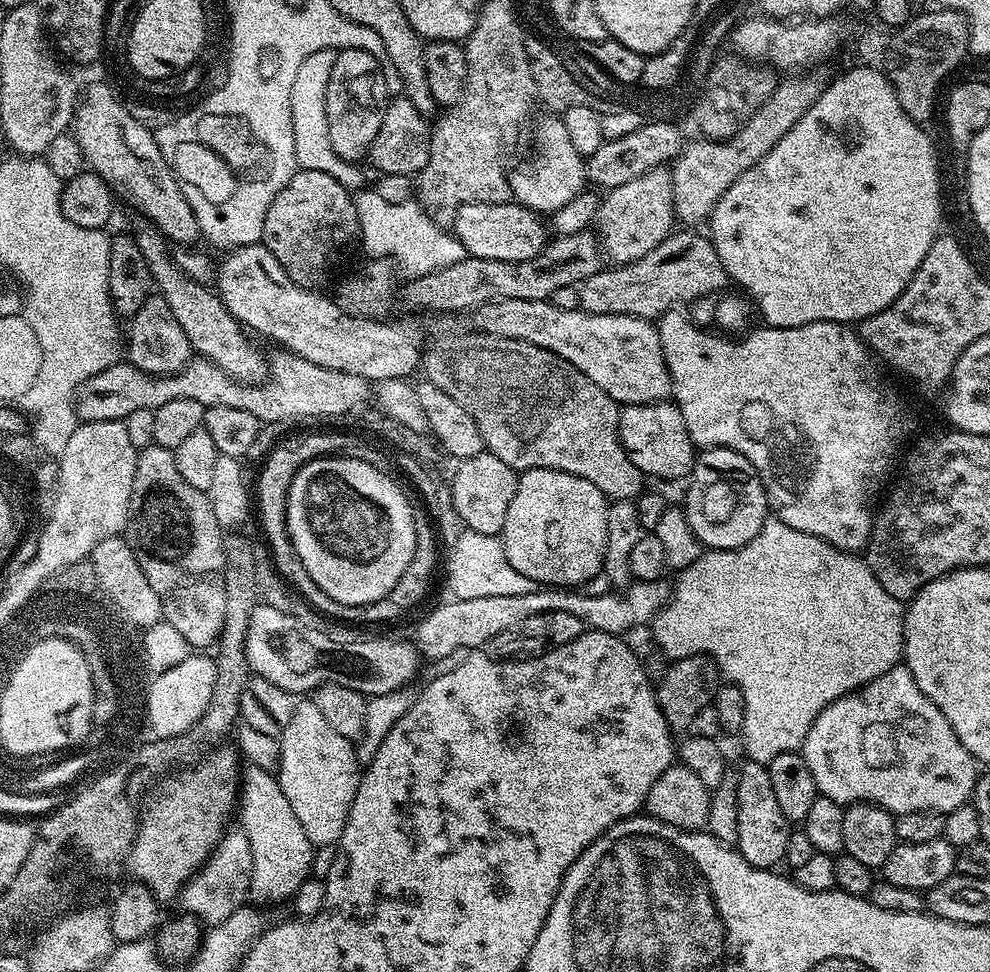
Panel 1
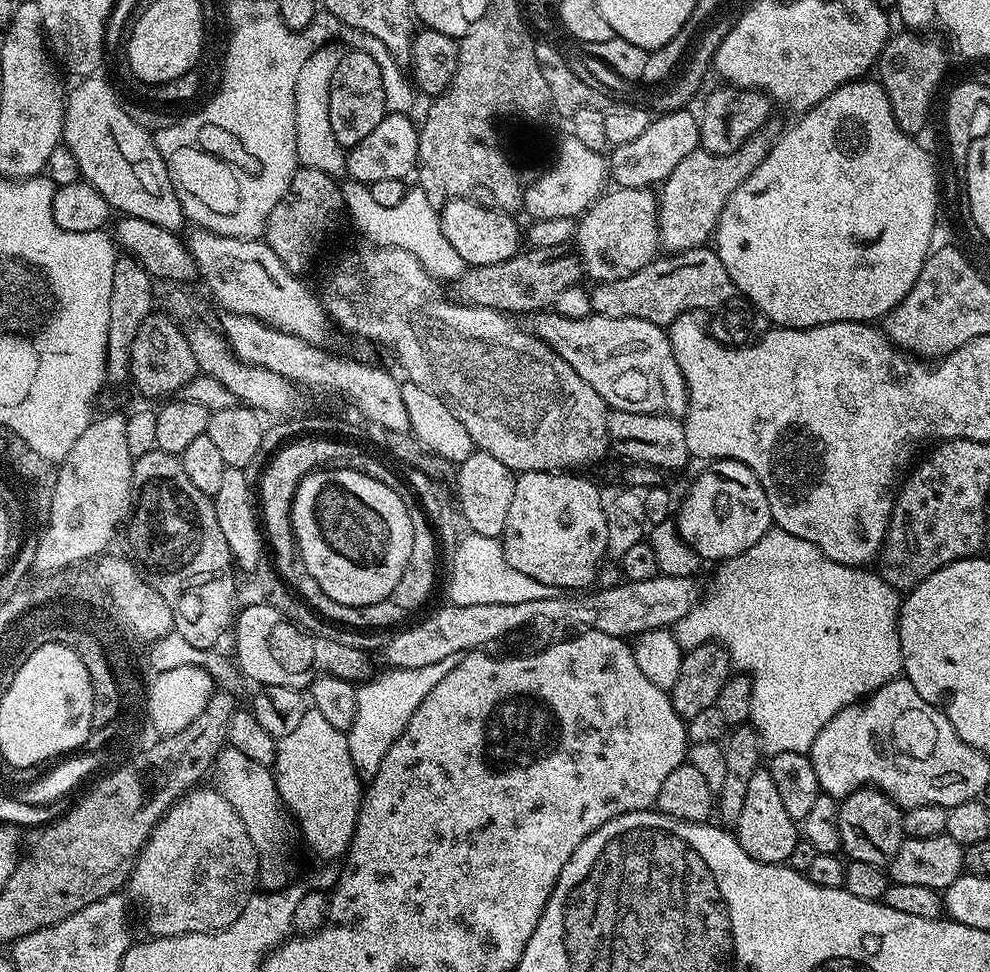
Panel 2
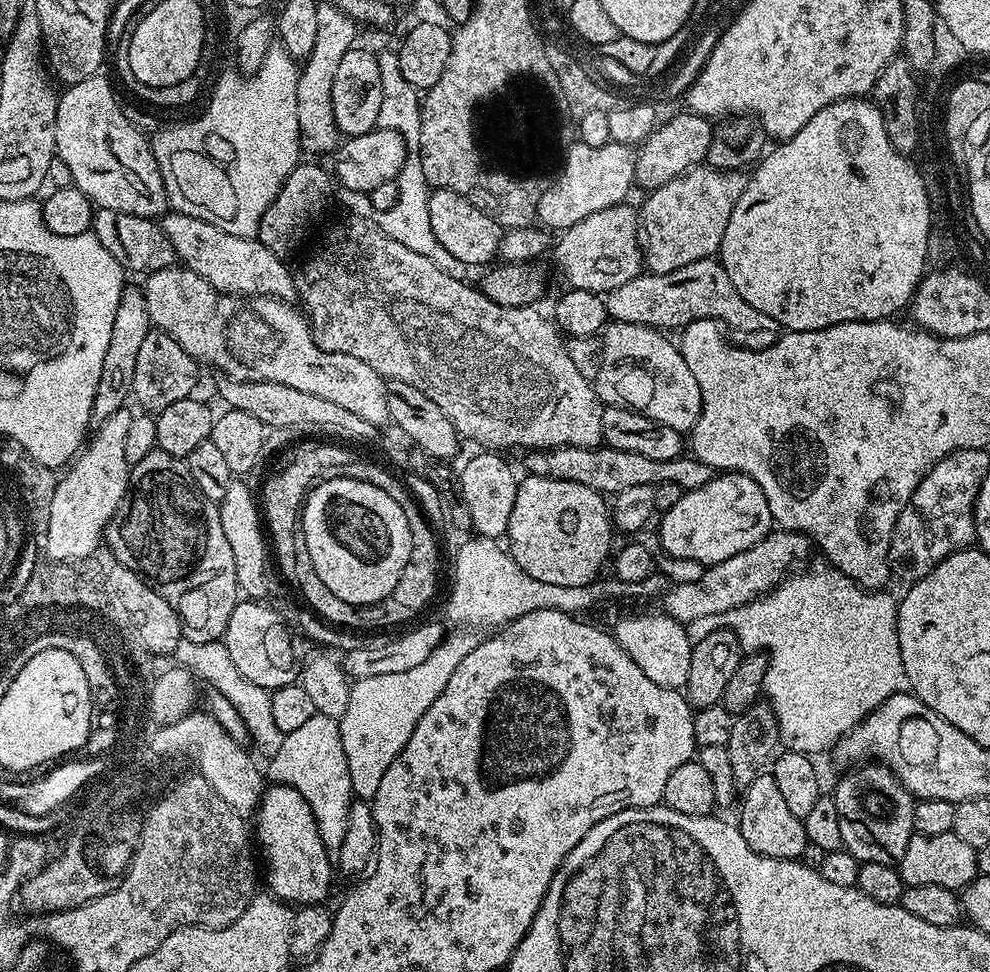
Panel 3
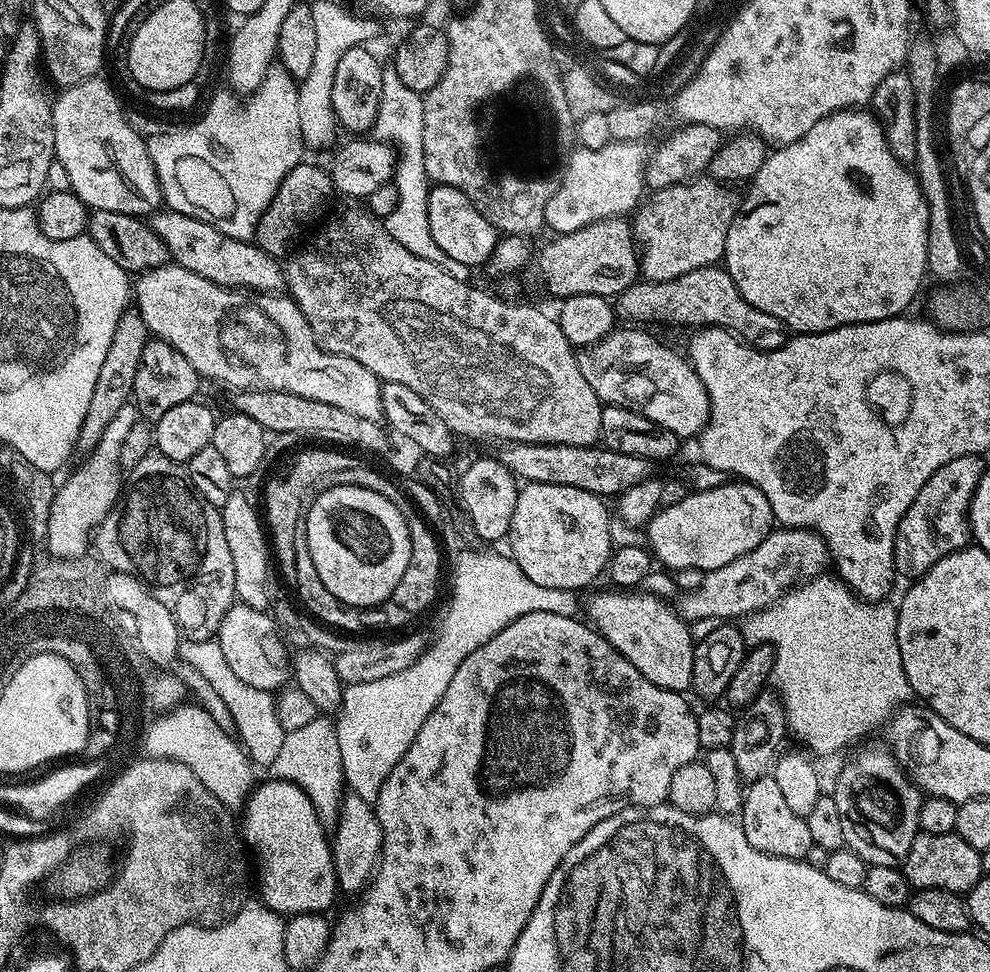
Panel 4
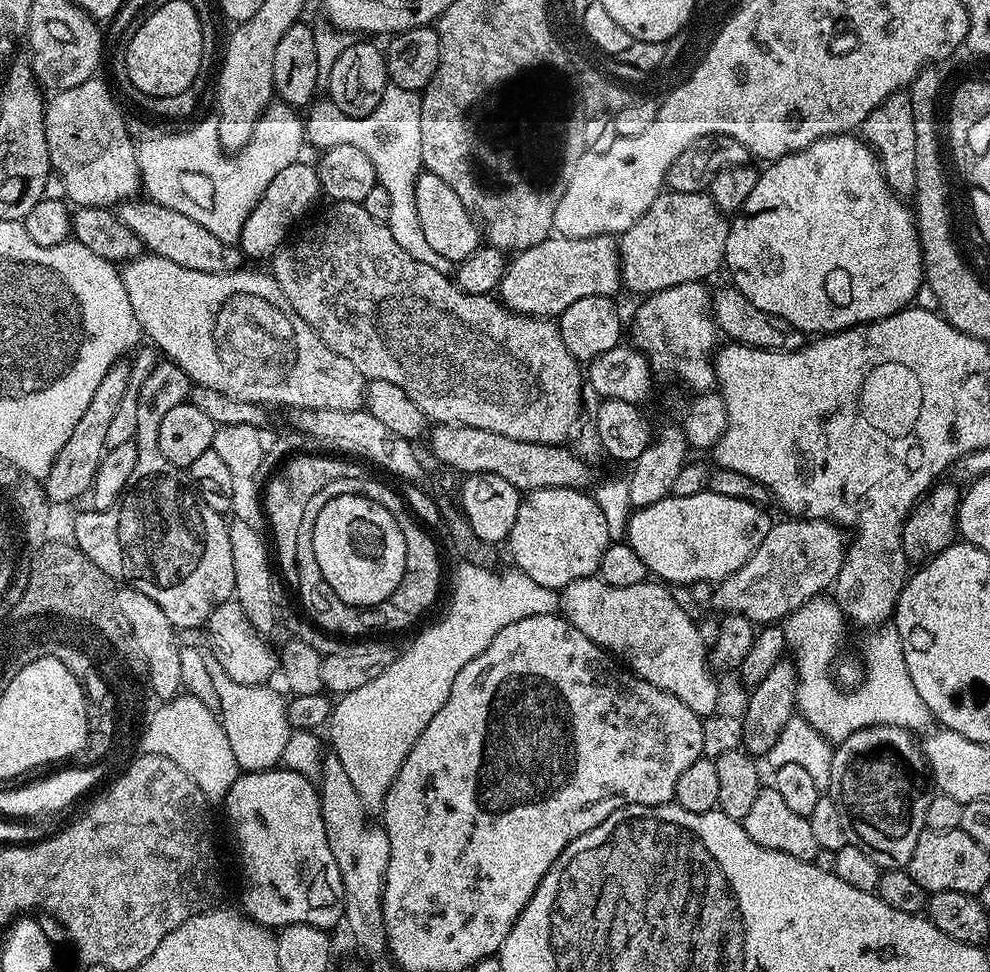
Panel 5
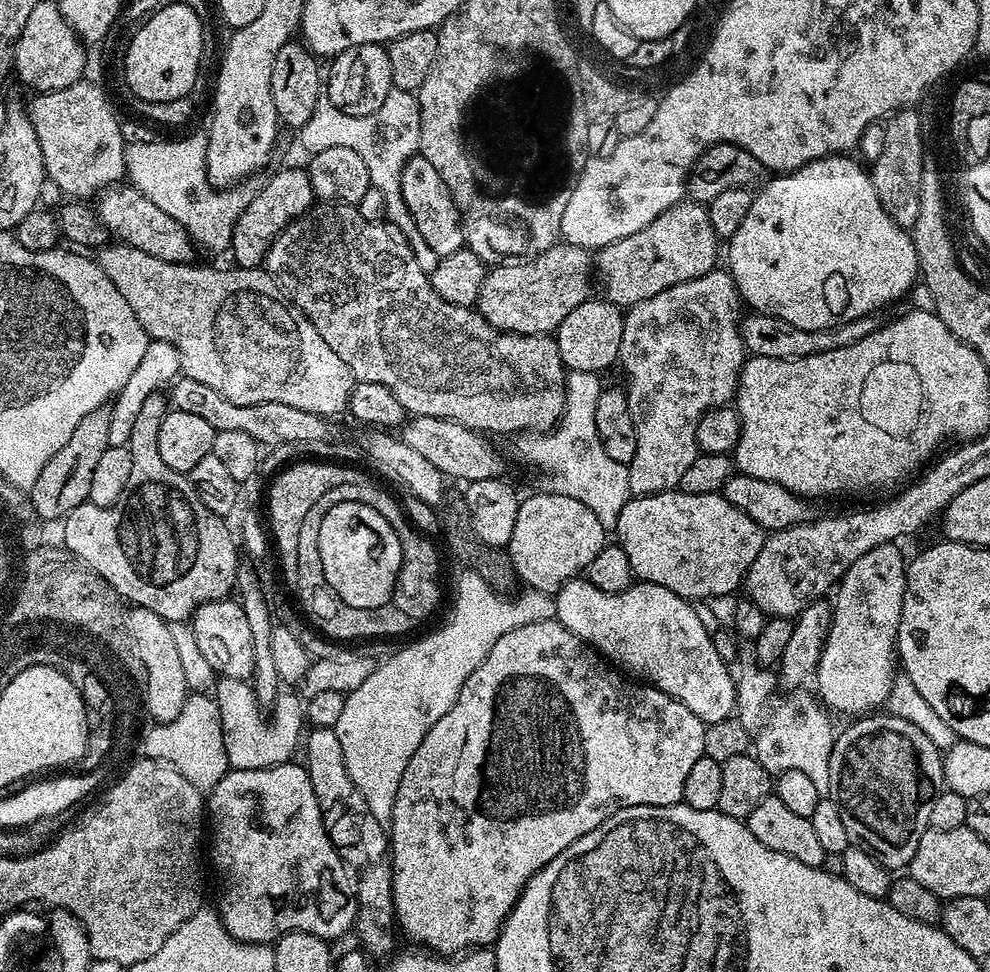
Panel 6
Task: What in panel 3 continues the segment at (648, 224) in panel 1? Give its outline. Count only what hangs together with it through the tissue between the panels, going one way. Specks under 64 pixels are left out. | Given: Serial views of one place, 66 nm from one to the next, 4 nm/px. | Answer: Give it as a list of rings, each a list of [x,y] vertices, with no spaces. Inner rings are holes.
[[[629,203],[616,204],[574,226],[563,229],[554,244],[554,255],[565,285],[578,290],[607,294],[641,275],[644,268],[644,248],[640,239],[639,213]]]

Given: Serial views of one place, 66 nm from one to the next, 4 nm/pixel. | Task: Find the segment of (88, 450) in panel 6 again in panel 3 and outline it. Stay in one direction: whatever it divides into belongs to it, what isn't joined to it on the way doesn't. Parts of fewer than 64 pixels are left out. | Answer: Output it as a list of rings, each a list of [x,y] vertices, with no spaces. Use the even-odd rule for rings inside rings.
[[[125,287],[122,298],[118,302],[118,310],[114,314],[114,326],[110,329],[110,343],[106,345],[106,358],[102,363],[102,374],[98,379],[98,390],[94,390],[92,403],[93,425],[100,425],[103,420],[110,418],[119,408],[129,403],[128,395],[134,392],[134,370],[138,363],[138,353],[146,334],[153,331],[154,325],[146,310],[146,298],[143,287]]]

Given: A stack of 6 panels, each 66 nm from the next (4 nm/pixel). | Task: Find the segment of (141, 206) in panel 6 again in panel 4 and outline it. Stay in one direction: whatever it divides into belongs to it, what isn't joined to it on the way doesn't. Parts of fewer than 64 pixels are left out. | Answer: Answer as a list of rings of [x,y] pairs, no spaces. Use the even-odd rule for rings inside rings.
[[[157,210],[151,213],[150,225],[166,246],[169,257],[186,270],[220,284],[223,288],[280,290],[285,287],[284,269],[275,256],[266,254],[254,242],[230,238],[214,226],[181,212]]]

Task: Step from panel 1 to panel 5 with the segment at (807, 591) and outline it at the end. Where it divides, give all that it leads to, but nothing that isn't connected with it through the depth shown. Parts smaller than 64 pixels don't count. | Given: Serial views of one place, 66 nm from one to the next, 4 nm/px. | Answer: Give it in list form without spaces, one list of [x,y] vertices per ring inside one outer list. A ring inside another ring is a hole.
[[[824,594],[808,601],[796,612],[791,612],[783,621],[782,627],[789,649],[793,653],[796,651],[794,661],[799,673],[795,711],[833,745],[841,744],[843,740],[850,738],[850,734],[870,726],[896,724],[913,734],[931,729],[934,724],[933,714],[926,702],[918,698],[914,682],[910,682],[902,638],[895,623],[879,625],[867,633],[868,641],[864,644],[865,661],[863,660],[866,665],[866,679],[863,683],[855,690],[845,690],[838,686],[834,679],[832,659],[844,640],[844,624],[846,625],[846,617],[840,611],[840,605]]]

